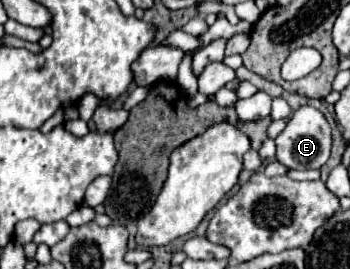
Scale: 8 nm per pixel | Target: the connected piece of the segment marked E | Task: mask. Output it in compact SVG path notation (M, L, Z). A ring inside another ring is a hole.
M300 106L298 110L292 112L292 116L286 122L286 128L276 136L274 142L276 142L276 160L286 168L296 168L296 170L320 168L330 158L332 130L320 110L312 106Z

